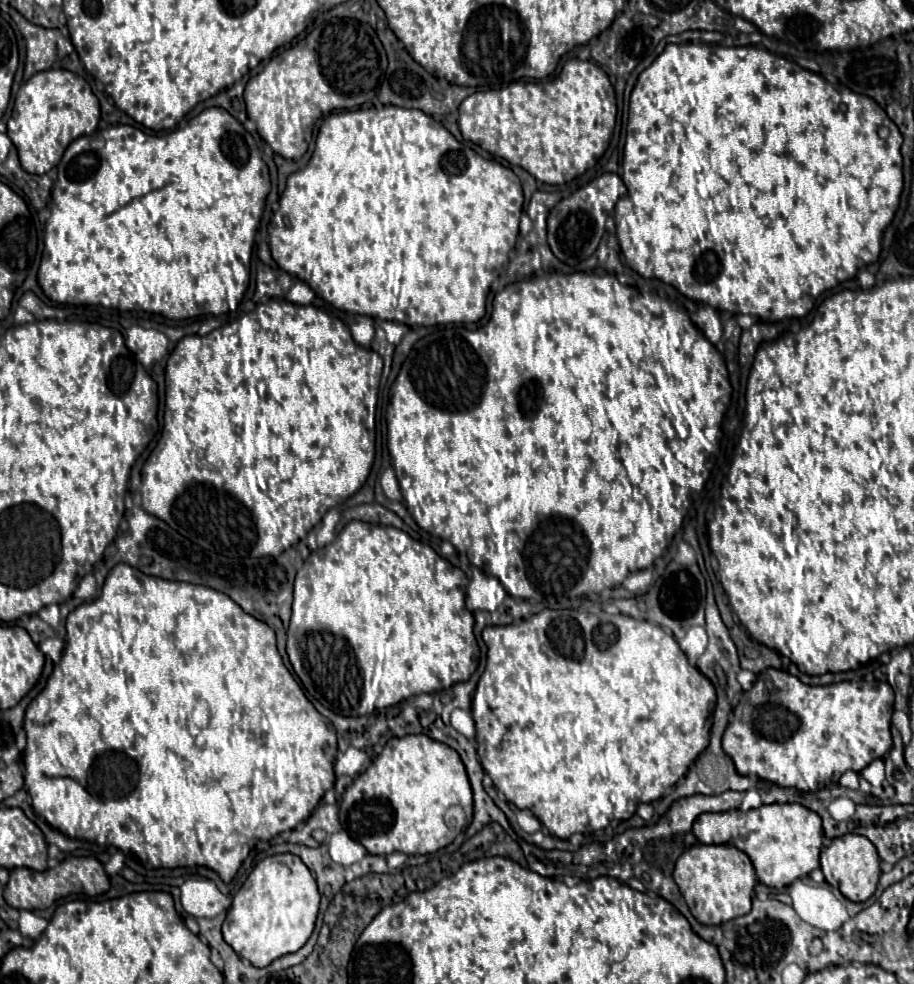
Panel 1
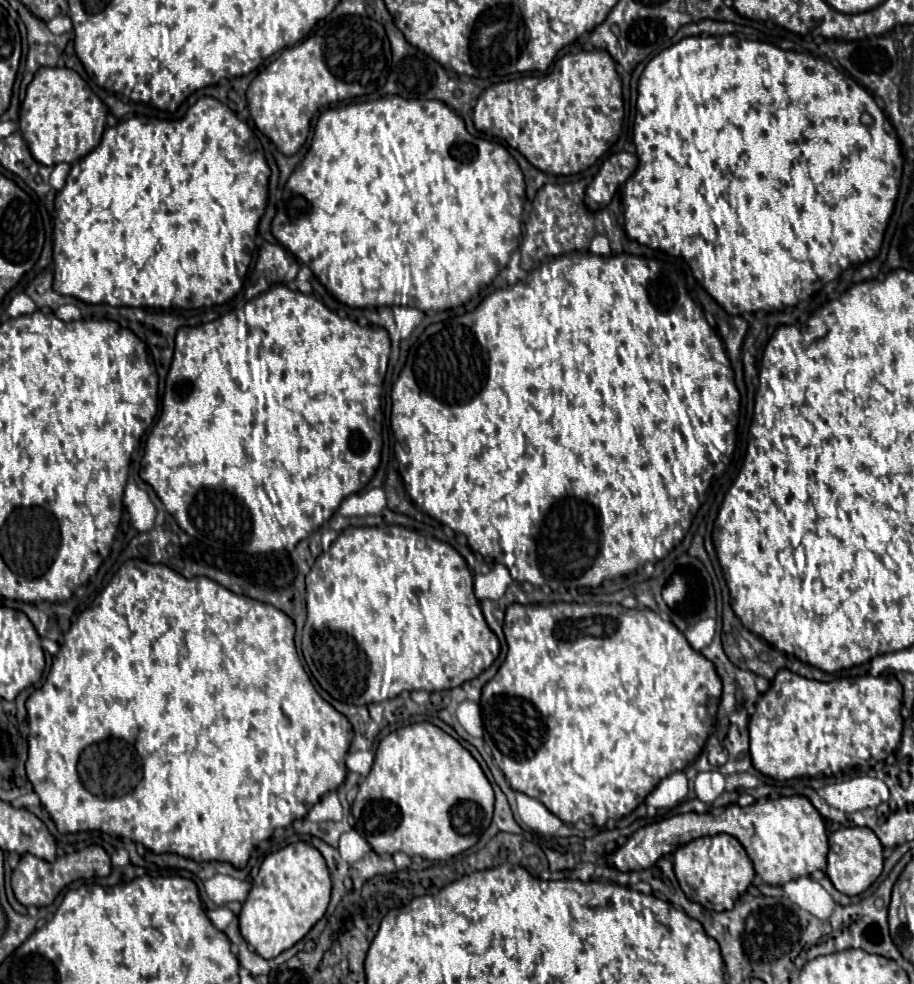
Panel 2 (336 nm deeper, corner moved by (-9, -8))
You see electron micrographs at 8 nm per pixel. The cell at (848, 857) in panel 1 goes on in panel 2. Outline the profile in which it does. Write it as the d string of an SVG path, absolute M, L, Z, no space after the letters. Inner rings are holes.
M839 828L835 830L829 840L833 844L839 846L839 852L829 852L827 856L827 876L833 882L833 886L847 894L847 896L857 896L861 892L865 892L881 874L883 870L883 846L879 842L879 838L875 836L875 832L871 828Z

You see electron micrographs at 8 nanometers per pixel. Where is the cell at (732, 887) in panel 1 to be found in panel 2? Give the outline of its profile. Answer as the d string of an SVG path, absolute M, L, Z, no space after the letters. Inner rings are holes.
M715 834L715 836L701 836L673 852L673 870L677 882L685 896L693 902L699 902L703 908L709 910L731 910L737 898L749 888L753 882L753 864L741 846L741 842L729 834Z

